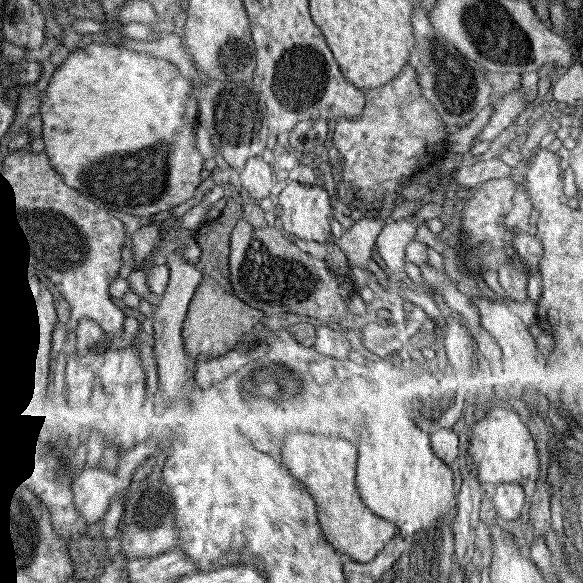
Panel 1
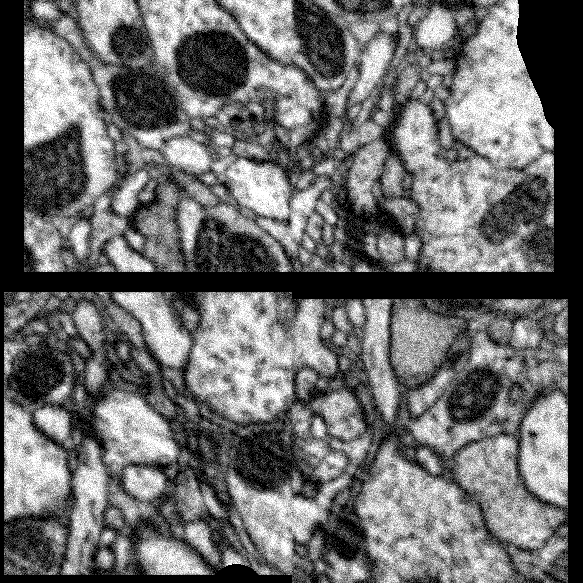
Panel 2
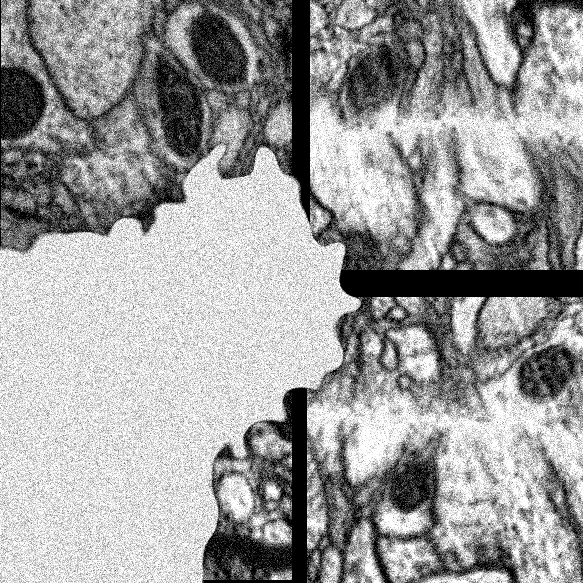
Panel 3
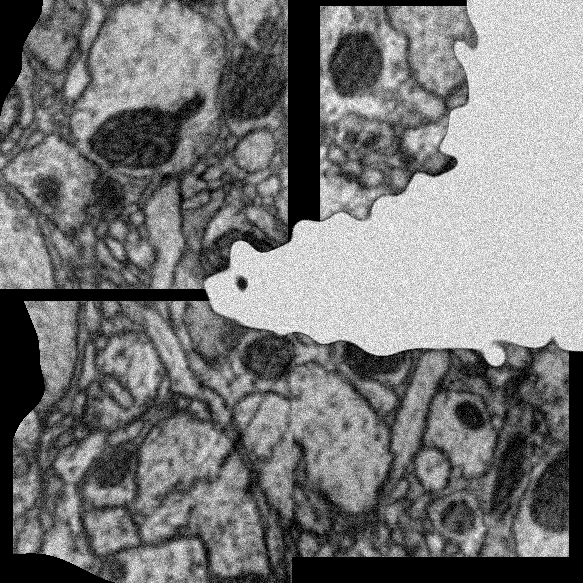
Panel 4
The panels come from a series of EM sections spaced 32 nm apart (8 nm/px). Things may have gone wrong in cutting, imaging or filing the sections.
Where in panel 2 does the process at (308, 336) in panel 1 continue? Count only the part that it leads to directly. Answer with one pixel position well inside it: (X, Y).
(501, 330)

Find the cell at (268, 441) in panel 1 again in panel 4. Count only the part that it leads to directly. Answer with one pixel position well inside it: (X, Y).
(197, 409)

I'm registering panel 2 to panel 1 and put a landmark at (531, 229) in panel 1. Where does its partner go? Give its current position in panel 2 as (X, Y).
(405, 191)

